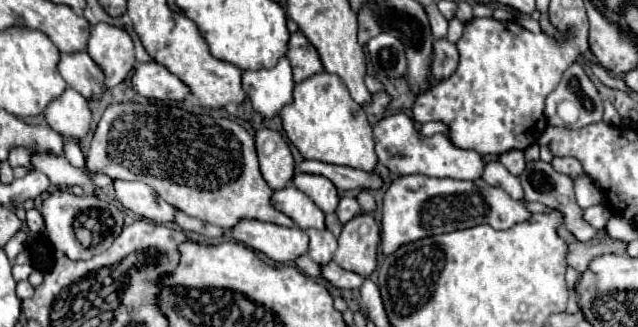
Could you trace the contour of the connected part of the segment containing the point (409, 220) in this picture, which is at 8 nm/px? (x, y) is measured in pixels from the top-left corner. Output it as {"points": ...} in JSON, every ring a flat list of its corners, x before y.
{"points":[[423,174,401,176,391,182,383,198,383,254,391,254,399,246,425,236,463,230,477,224,491,224,495,230,507,230,529,216,531,212,525,210,521,200,513,200,505,190,489,186,481,178,475,182,465,182,453,178,429,178]]}

